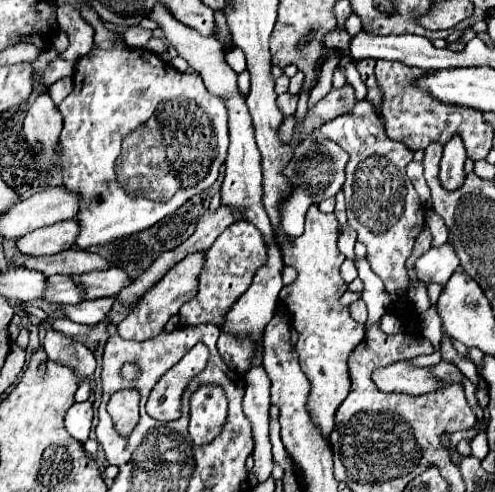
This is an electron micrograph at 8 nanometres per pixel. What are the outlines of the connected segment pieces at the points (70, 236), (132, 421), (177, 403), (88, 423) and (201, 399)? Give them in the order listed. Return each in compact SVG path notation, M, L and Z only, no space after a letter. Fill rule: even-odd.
M68 219L20 237L16 247L24 255L56 255L64 249L70 249L78 233L80 233L78 219Z
M122 389L110 397L108 413L114 421L118 435L128 437L128 433L134 431L134 425L138 423L138 417L140 417L138 401L140 401L140 395L136 389Z
M198 343L194 345L174 367L166 371L166 375L160 377L160 381L154 385L146 411L150 417L158 421L174 421L182 413L182 395L188 383L202 373L208 361L208 349L206 345Z
M90 401L74 403L66 413L68 433L84 443L90 435L90 427L92 427L92 403Z
M202 385L190 401L190 439L196 445L210 443L226 421L226 395L216 385Z

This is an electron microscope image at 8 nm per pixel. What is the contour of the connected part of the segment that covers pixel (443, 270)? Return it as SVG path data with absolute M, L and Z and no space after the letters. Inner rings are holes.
M444 243L424 253L416 261L416 271L422 281L436 281L444 285L448 277L458 269L458 265L460 261L458 261L458 255L454 253L454 247L450 243Z

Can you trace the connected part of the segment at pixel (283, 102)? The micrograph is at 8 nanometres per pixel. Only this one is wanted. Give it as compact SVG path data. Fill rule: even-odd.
M282 93L282 95L278 95L278 107L280 107L280 111L282 111L286 117L296 113L298 97L300 97L300 95L292 95L292 93Z

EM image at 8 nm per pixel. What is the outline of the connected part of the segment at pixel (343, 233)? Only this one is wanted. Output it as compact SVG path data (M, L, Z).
M346 223L340 227L340 239L338 245L342 249L342 253L350 259L354 259L354 243L356 243L356 231Z

